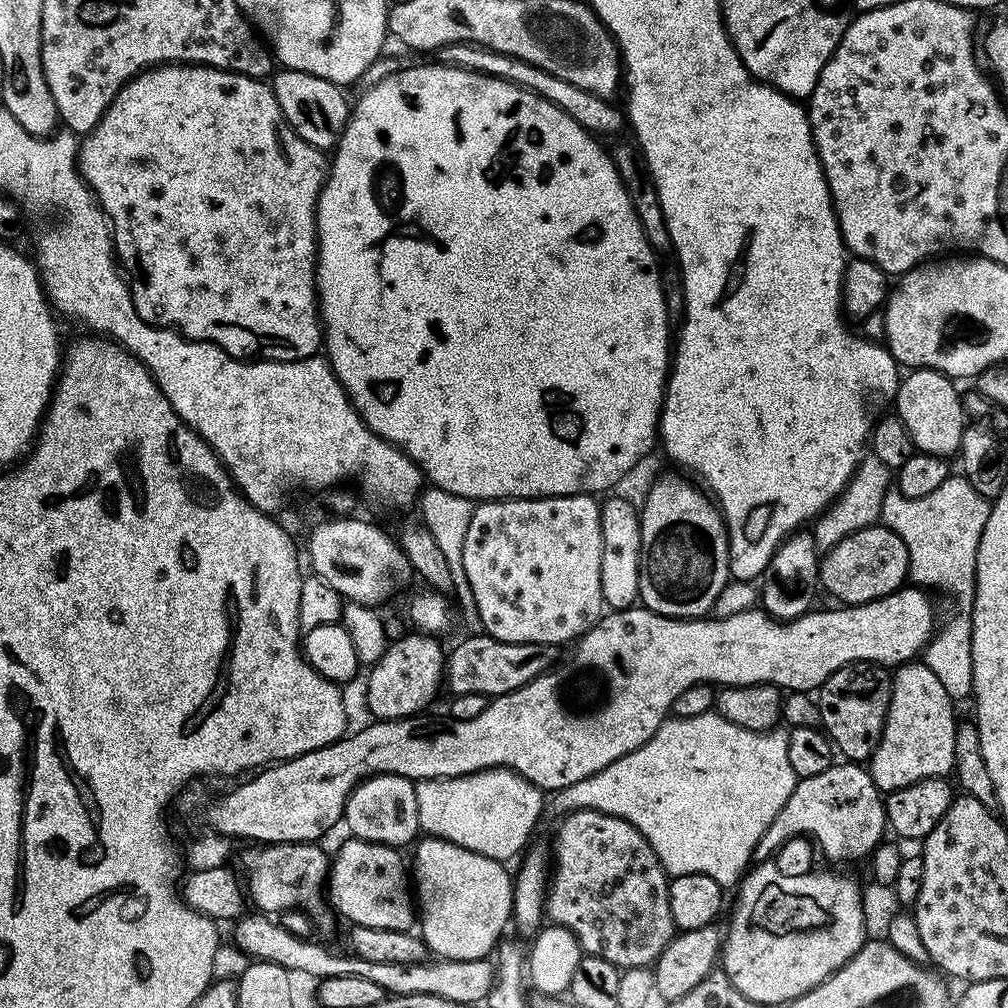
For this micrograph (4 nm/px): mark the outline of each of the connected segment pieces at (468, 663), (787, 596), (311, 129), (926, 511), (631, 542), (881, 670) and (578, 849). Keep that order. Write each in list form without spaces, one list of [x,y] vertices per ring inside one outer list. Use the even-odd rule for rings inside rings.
[[[465,635],[456,649],[446,656],[446,688],[452,696],[482,694],[489,698],[505,696],[538,678],[557,663],[557,649],[547,644],[502,642],[493,636]]]
[[[797,530],[787,540],[784,540],[778,546],[774,558],[770,558],[770,562],[758,584],[758,600],[763,611],[774,617],[774,619],[785,622],[796,620],[799,616],[804,616],[806,613],[813,611],[815,604],[812,603],[816,600],[816,588],[818,592],[818,585],[820,584],[821,559],[821,553],[816,546],[816,537],[811,531]]]
[[[281,67],[271,77],[270,83],[286,122],[295,130],[298,138],[321,150],[335,149],[350,115],[350,100],[348,104],[344,97],[345,89],[326,78],[318,78],[318,74],[306,74],[302,70],[286,67]]]
[[[952,474],[938,490],[926,498],[906,498],[890,490],[882,502],[880,520],[883,527],[894,530],[910,554],[908,580],[925,590],[941,588],[952,599],[952,613],[943,617],[922,653],[922,662],[942,682],[953,702],[969,699],[974,686],[972,657],[972,603],[976,593],[976,559],[978,542],[986,526],[989,501],[985,500],[962,474]]]
[[[609,495],[600,506],[602,526],[602,594],[609,609],[633,607],[640,598],[640,513],[637,505]]]
[[[848,664],[830,674],[828,681],[818,690],[818,703],[821,710],[821,725],[835,751],[840,752],[845,761],[867,762],[872,759],[874,750],[880,741],[880,735],[886,722],[886,714],[890,710],[890,694],[892,693],[892,672],[882,664]]]
[[[578,808],[567,813],[561,820],[564,821],[561,822],[560,829],[556,832],[556,852],[554,848],[554,863],[550,868],[550,883],[546,897],[547,919],[560,928],[570,930],[570,934],[574,934],[574,938],[580,943],[581,953],[602,958],[606,962],[613,964],[615,968],[623,970],[655,965],[657,958],[666,950],[666,946],[678,931],[674,918],[670,914],[670,894],[668,893],[670,877],[665,872],[658,854],[654,854],[650,842],[646,842],[646,838],[642,838],[640,831],[634,826],[630,826],[630,822],[626,822],[617,816],[602,814],[601,812],[596,812],[593,808]]]

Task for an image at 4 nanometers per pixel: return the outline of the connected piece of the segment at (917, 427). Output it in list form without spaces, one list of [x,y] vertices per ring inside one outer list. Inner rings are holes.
[[[917,368],[899,381],[894,397],[895,415],[902,418],[906,430],[910,430],[913,449],[943,456],[959,453],[962,434],[966,427],[966,415],[961,393],[956,393],[953,377],[943,376],[932,368]]]

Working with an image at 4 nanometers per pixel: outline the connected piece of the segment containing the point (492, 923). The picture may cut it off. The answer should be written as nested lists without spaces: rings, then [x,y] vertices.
[[[424,838],[415,848],[414,892],[418,897],[418,928],[424,943],[428,945],[429,953],[445,961],[485,959],[501,943],[505,935],[504,927],[509,927],[512,918],[514,880],[510,872],[504,869],[507,867],[501,861],[491,860],[474,850],[466,850],[445,840]]]

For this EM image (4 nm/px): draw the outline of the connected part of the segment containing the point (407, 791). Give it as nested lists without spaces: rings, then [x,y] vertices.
[[[394,774],[370,776],[360,781],[348,796],[343,823],[348,824],[352,831],[349,833],[358,840],[378,842],[397,850],[403,849],[403,844],[411,845],[421,835],[416,784]]]

